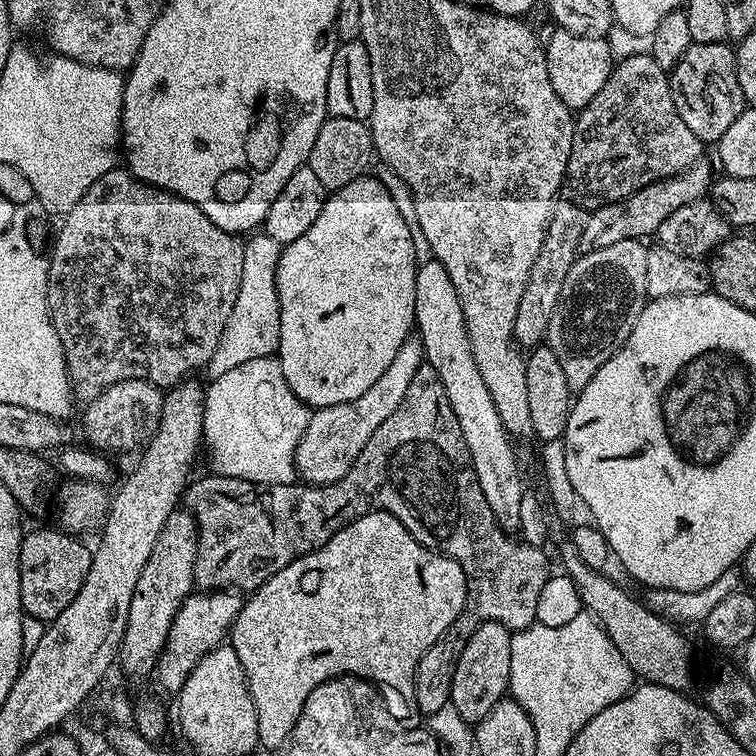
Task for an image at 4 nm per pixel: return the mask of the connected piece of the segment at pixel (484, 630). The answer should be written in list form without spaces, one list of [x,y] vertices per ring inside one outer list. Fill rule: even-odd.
[[[491,620],[480,624],[478,630],[470,634],[458,658],[452,679],[450,702],[454,710],[458,710],[458,714],[462,714],[462,718],[473,726],[479,724],[482,718],[486,718],[486,714],[490,714],[493,706],[499,700],[505,699],[509,691],[511,641],[512,632],[509,628]]]

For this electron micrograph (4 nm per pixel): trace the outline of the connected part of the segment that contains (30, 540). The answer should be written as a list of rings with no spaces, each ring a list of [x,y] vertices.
[[[36,528],[20,541],[20,606],[27,615],[50,622],[74,602],[78,590],[82,590],[82,582],[86,582],[86,574],[92,565],[92,548],[84,545],[83,539],[64,530],[52,528]]]

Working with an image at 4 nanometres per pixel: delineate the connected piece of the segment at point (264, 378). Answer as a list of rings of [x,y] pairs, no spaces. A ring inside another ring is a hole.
[[[267,356],[242,362],[234,370],[215,377],[210,384],[210,395],[204,402],[204,438],[206,448],[212,451],[213,473],[255,484],[291,484],[297,479],[296,447],[308,425],[310,409],[290,390],[282,374],[279,359]]]

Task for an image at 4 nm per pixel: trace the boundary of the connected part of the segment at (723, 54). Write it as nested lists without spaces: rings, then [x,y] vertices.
[[[727,43],[692,44],[682,54],[679,62],[670,69],[670,83],[674,106],[694,130],[694,134],[702,142],[715,142],[726,134],[726,130],[733,124],[734,118],[745,110],[742,86],[738,86],[736,73],[736,53]]]

